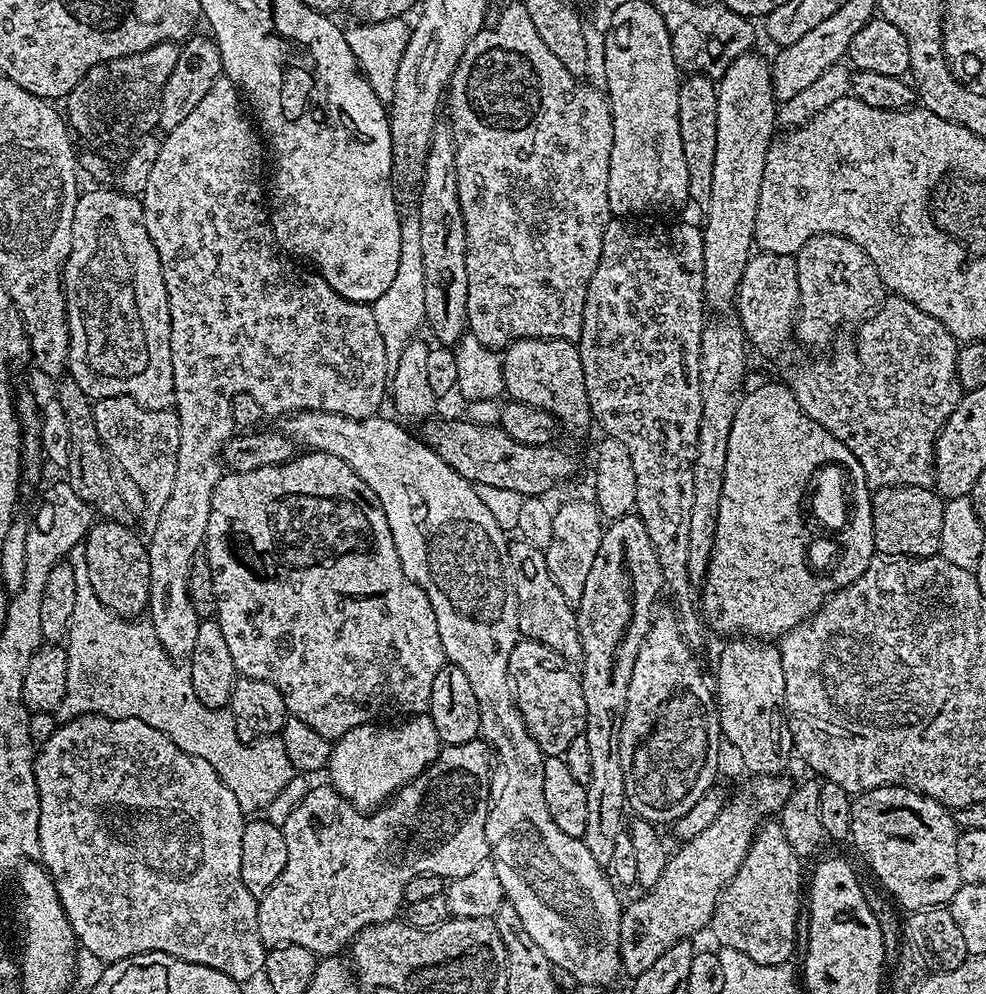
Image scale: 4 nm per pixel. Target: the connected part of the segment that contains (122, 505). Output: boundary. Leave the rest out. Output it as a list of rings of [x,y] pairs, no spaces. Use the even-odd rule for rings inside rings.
[[[71,380],[59,381],[56,399],[65,411],[66,422],[70,426],[70,458],[66,469],[68,485],[95,510],[103,519],[117,520],[120,524],[128,524],[130,513],[126,502],[122,502],[122,494],[118,494],[118,482],[114,482],[113,461],[98,438],[98,426],[94,426],[92,401],[77,383]]]

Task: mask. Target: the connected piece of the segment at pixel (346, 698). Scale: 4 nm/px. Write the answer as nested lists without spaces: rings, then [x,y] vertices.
[[[308,450],[303,454],[297,455],[295,458],[287,460],[285,464],[279,464],[278,466],[262,466],[262,470],[250,470],[249,472],[229,471],[221,476],[218,486],[214,490],[214,498],[210,502],[210,522],[206,526],[202,552],[203,555],[208,557],[208,569],[212,575],[212,585],[216,595],[215,619],[219,620],[222,626],[222,634],[226,637],[226,647],[230,649],[230,658],[234,658],[237,673],[240,676],[249,676],[250,678],[258,678],[262,682],[270,682],[282,694],[288,707],[289,716],[306,722],[306,726],[310,726],[310,730],[322,734],[322,738],[326,738],[330,742],[335,742],[350,730],[354,730],[363,724],[380,722],[385,718],[411,718],[427,713],[430,690],[434,690],[434,678],[438,674],[438,670],[442,670],[446,657],[442,646],[442,638],[438,638],[438,622],[434,618],[430,598],[426,598],[426,594],[410,579],[406,574],[406,570],[402,570],[402,562],[398,558],[398,550],[394,546],[394,538],[390,534],[390,522],[386,522],[386,514],[382,510],[374,490],[370,490],[370,486],[366,486],[366,482],[362,482],[362,478],[358,478],[358,474],[354,474],[354,470],[350,470],[350,466],[346,466],[346,462],[342,462],[342,458],[334,458],[334,454],[326,454],[315,450]]]

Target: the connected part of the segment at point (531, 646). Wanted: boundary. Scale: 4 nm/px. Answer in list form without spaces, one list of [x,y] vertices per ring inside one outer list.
[[[519,639],[510,650],[510,666],[508,676],[512,680],[512,693],[516,696],[516,705],[526,722],[526,730],[538,742],[540,751],[545,757],[563,756],[566,746],[574,742],[574,738],[582,735],[584,723],[586,722],[586,698],[582,694],[580,677],[575,671],[570,669],[569,661],[563,660],[550,646],[546,646],[537,640]]]

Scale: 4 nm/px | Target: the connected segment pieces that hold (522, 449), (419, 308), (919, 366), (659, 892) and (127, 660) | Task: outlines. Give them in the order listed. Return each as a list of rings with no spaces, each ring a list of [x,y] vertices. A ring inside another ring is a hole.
[[[468,420],[423,421],[422,440],[442,458],[452,470],[462,475],[474,486],[486,485],[498,489],[514,490],[526,496],[541,496],[556,484],[572,475],[576,464],[570,453],[556,444],[526,446],[515,442],[505,431],[490,424],[477,424]]]
[[[405,215],[400,221],[402,230],[402,254],[398,257],[398,270],[394,274],[394,282],[390,282],[390,290],[382,294],[372,305],[374,322],[378,322],[378,334],[382,334],[382,346],[386,346],[386,362],[394,366],[406,350],[406,346],[417,335],[416,332],[424,324],[424,307],[426,306],[426,290],[422,286],[422,234],[420,233],[419,215]]]
[[[895,294],[889,295],[857,328],[853,352],[840,352],[833,360],[800,360],[785,370],[783,379],[804,413],[818,426],[830,430],[862,462],[869,489],[932,488],[936,478],[936,435],[954,414],[962,395],[956,377],[958,342],[938,318],[930,318],[926,310],[918,310],[914,302]]]
[[[780,774],[773,776],[753,775],[749,784],[742,785],[733,796],[727,797],[718,818],[715,818],[714,822],[706,830],[703,830],[702,834],[683,841],[679,845],[681,848],[669,855],[666,870],[662,870],[662,878],[658,878],[658,882],[654,882],[652,888],[640,894],[644,896],[638,897],[629,908],[627,905],[621,911],[620,963],[623,975],[635,978],[646,974],[646,970],[650,970],[650,966],[654,966],[654,962],[658,962],[658,958],[662,958],[662,954],[666,954],[666,950],[670,950],[670,946],[695,937],[695,932],[700,932],[703,928],[705,931],[711,925],[718,898],[724,887],[732,881],[734,874],[738,872],[738,866],[744,861],[757,830],[769,818],[775,817],[786,802],[786,798],[790,798],[794,784],[793,781],[783,780],[784,778]]]
[[[83,566],[76,568],[76,593],[78,594],[78,602],[74,602],[74,614],[72,615],[72,625],[68,627],[68,639],[66,647],[68,650],[68,677],[66,678],[66,686],[68,694],[64,698],[63,707],[69,708],[72,714],[91,714],[93,716],[109,716],[112,720],[126,720],[134,718],[146,722],[146,726],[152,726],[154,730],[158,730],[162,734],[166,734],[174,742],[174,746],[178,746],[186,754],[202,758],[206,762],[210,762],[210,766],[214,766],[216,773],[222,778],[222,782],[226,782],[226,786],[230,786],[230,790],[234,794],[234,798],[238,798],[238,806],[246,814],[256,814],[259,810],[267,809],[270,802],[274,802],[274,798],[278,798],[278,794],[282,794],[286,784],[290,782],[290,778],[294,774],[294,769],[290,766],[290,758],[286,758],[286,746],[282,746],[282,742],[276,736],[267,736],[264,740],[257,740],[255,744],[243,744],[238,738],[236,727],[232,721],[232,713],[227,710],[218,708],[208,708],[202,702],[198,702],[198,694],[194,694],[194,686],[192,679],[188,677],[187,667],[181,666],[177,661],[173,660],[170,654],[166,654],[166,650],[162,646],[162,642],[158,642],[158,638],[154,634],[151,623],[144,618],[125,618],[116,616],[110,610],[106,610],[106,606],[102,606],[102,602],[98,602],[98,598],[94,594],[94,590],[88,581],[88,575]]]

